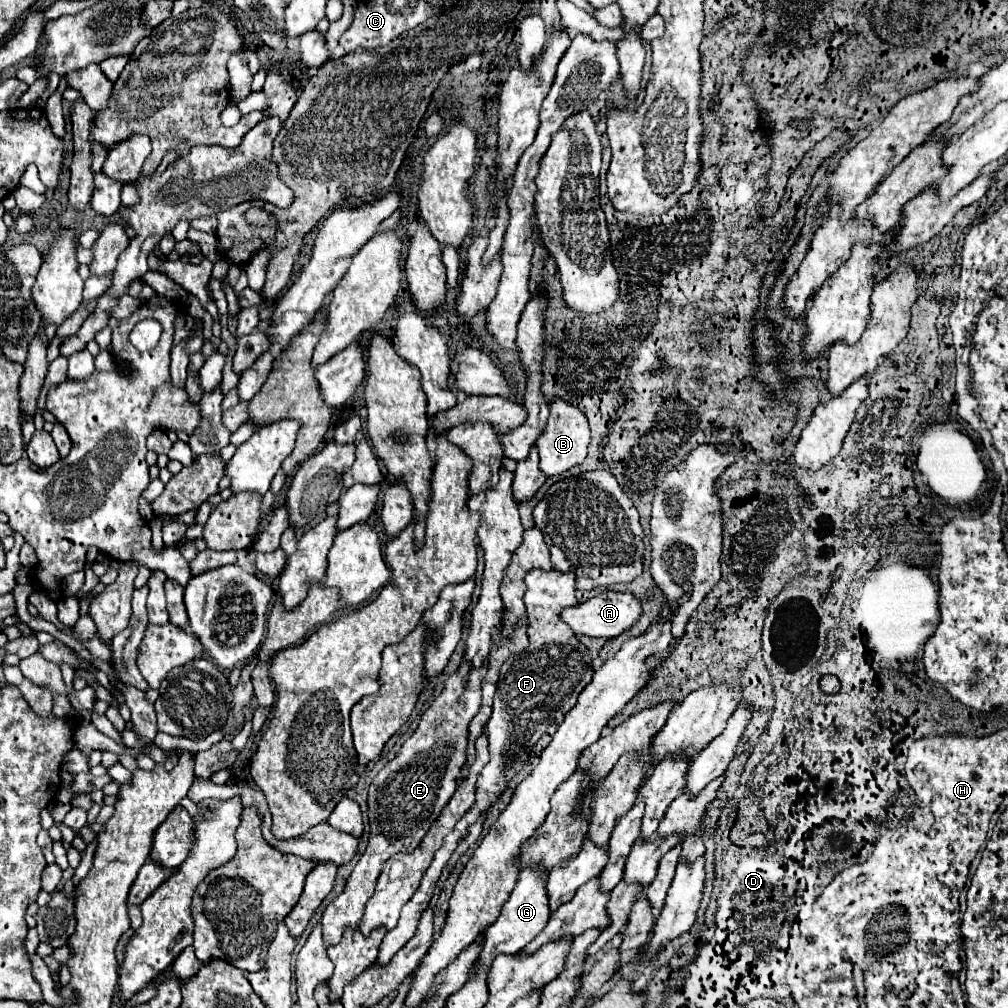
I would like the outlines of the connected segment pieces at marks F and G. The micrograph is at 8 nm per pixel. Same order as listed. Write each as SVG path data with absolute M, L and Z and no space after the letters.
M531 570L525 578L527 592L525 592L525 606L529 614L529 646L523 654L509 658L501 666L501 678L497 684L497 694L493 702L493 714L487 722L487 738L489 738L489 762L477 776L477 792L475 792L475 806L455 824L453 832L445 836L443 846L435 852L431 866L423 874L421 886L415 892L415 896L401 908L399 924L389 930L383 938L383 944L379 948L379 964L387 964L391 960L391 954L395 954L401 946L405 946L411 936L417 930L421 912L427 908L435 884L441 876L441 870L445 868L447 860L451 858L451 852L457 848L457 842L467 834L467 826L473 824L481 812L485 812L497 796L507 788L507 782L511 776L517 774L519 764L525 762L513 762L513 746L533 750L533 740L539 740L541 734L547 730L549 724L555 722L557 716L567 714L575 702L581 690L591 682L593 668L591 668L591 656L583 644L577 642L571 628L559 620L559 614L565 606L573 606L579 600L575 598L575 574L571 572L557 572L557 570Z
M523 870L515 882L513 892L505 900L499 918L495 924L491 924L483 932L483 942L481 942L481 952L475 960L475 964L485 964L489 966L497 954L515 954L519 952L527 942L531 942L547 924L549 920L549 906L547 906L547 892L545 892L545 878L539 876L535 870Z

